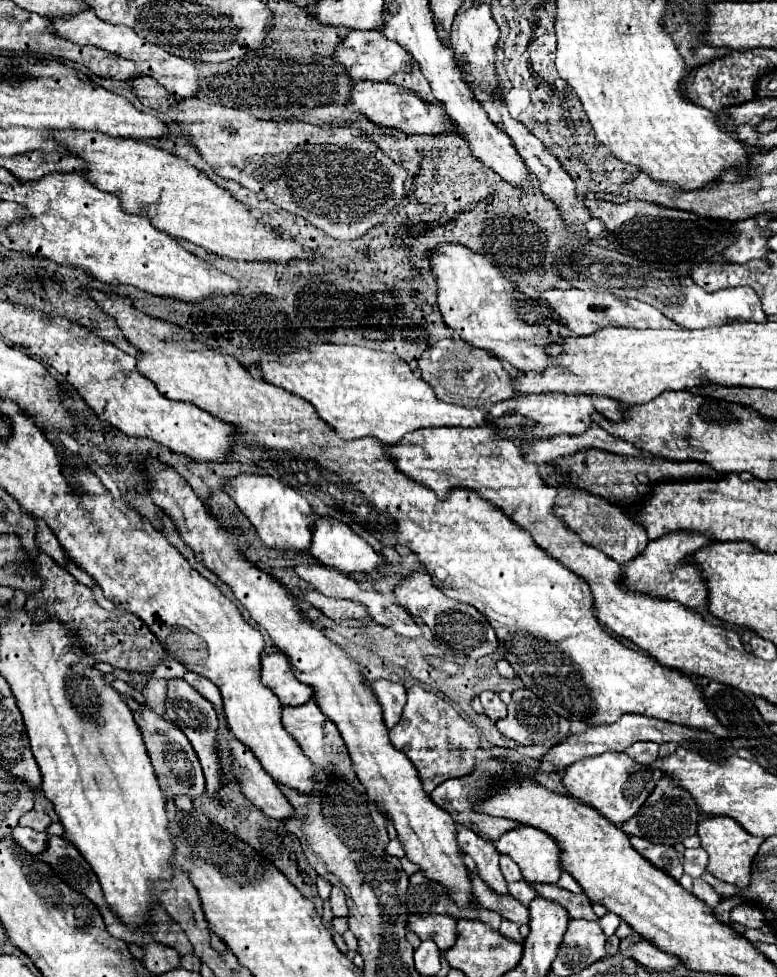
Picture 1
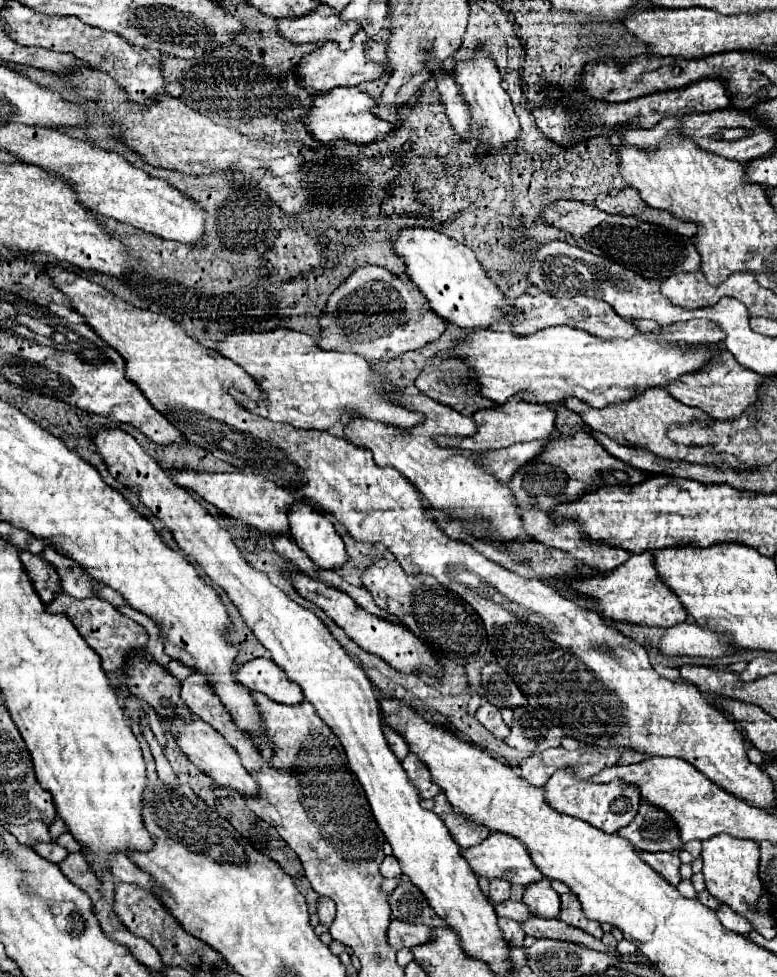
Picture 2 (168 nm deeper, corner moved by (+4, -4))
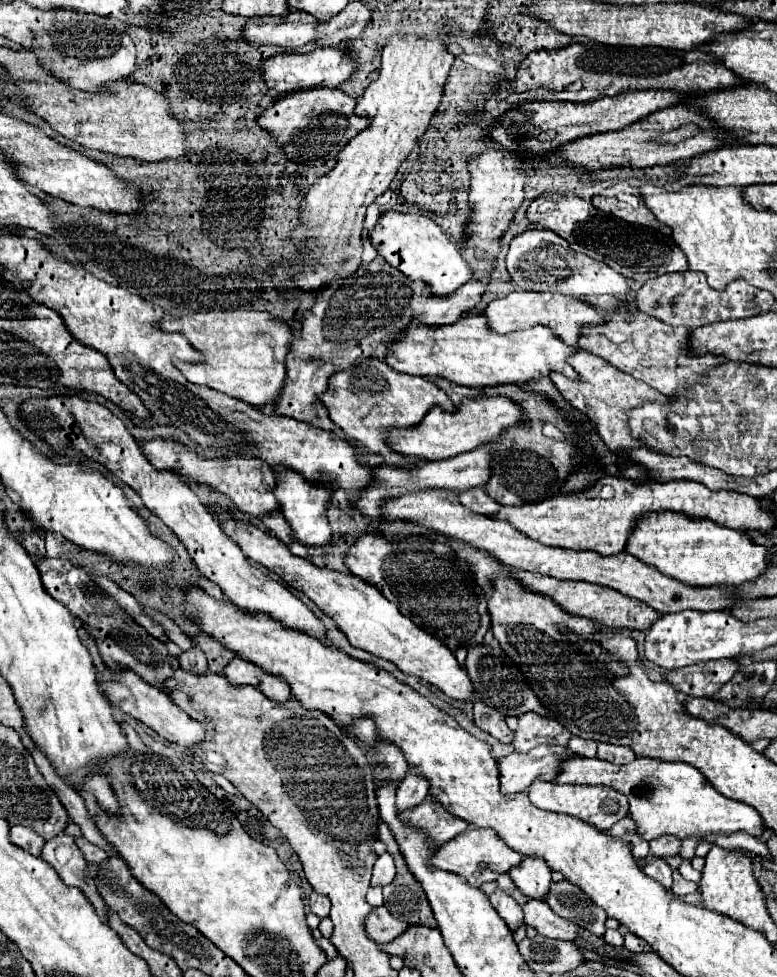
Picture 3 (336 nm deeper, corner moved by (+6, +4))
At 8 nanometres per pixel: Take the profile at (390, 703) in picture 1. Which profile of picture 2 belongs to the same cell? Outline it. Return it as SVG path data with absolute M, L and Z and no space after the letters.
M384 724L382 730L384 730L384 736L386 736L386 742L388 742L390 750L392 750L392 752L396 754L396 758L402 762L402 760L406 758L406 754L408 754L408 744L406 744L404 738L402 738L400 734L396 734L388 724Z

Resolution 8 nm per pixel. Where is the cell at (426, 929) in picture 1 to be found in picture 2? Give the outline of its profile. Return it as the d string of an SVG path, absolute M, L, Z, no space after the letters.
M392 920L388 926L388 944L394 950L400 948L414 948L418 944L424 944L430 938L430 928L424 924L408 924L400 920Z

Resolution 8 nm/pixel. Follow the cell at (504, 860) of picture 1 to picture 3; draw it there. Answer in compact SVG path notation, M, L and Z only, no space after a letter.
M496 888L496 892L490 896L490 902L496 908L496 912L504 918L510 930L516 930L520 924L524 924L522 908L512 900L512 896L506 896L500 888Z

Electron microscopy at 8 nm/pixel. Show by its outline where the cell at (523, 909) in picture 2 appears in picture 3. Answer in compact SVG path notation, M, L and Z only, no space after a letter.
M528 900L526 904L522 904L522 912L524 922L528 926L534 926L542 936L558 940L574 940L578 936L576 924L556 916L544 900Z

